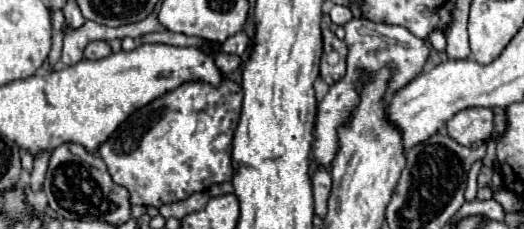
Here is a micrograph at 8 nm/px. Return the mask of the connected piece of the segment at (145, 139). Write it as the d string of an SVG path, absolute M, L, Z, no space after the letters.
M224 79L216 89L208 83L184 83L164 97L148 103L132 113L110 137L98 147L100 157L108 165L108 173L114 183L130 191L132 205L154 205L182 201L190 193L208 189L214 183L226 183L232 179L232 135L236 131L242 109L242 87L230 79Z

